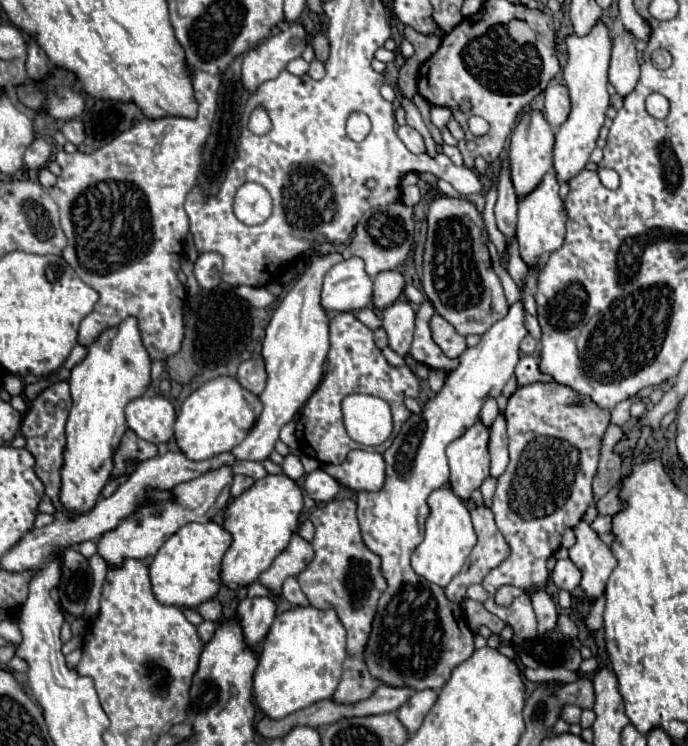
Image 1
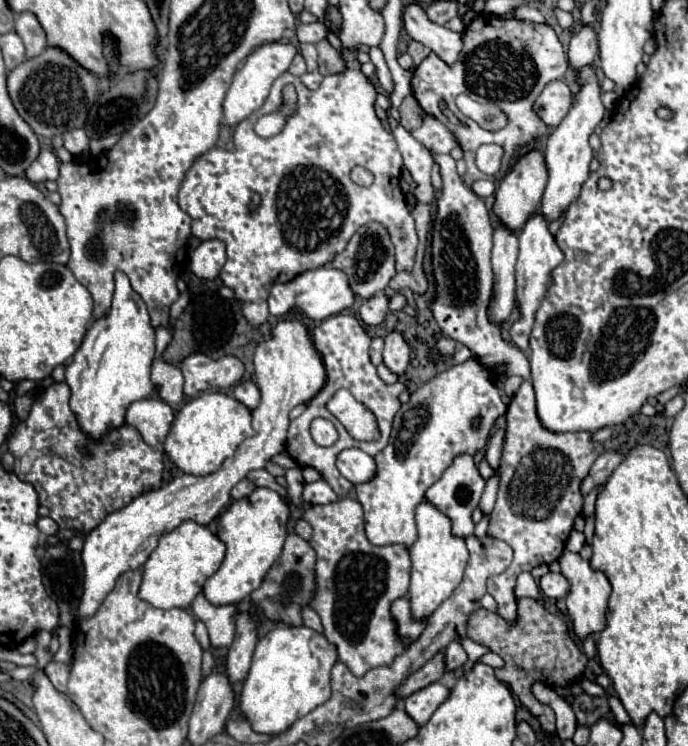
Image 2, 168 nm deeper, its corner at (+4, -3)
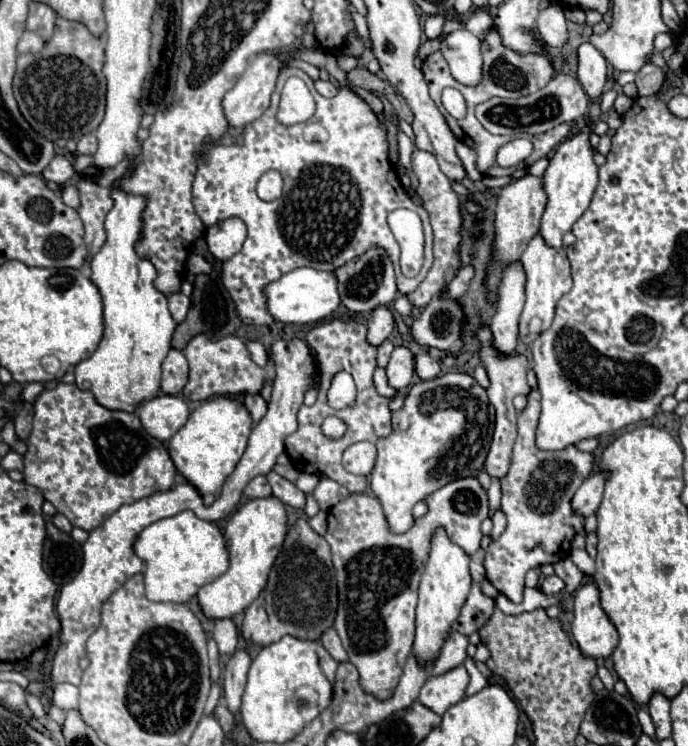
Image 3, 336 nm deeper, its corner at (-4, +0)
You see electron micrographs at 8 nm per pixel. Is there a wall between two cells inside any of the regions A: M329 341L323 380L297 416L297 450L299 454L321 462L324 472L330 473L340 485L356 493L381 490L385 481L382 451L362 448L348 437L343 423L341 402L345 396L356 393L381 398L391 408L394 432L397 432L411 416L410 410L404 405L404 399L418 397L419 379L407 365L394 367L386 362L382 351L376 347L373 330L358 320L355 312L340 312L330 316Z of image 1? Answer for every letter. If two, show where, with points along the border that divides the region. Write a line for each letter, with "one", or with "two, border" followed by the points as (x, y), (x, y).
A: two, border (361, 447), (353, 448), (339, 464), (324, 463), (321, 465)

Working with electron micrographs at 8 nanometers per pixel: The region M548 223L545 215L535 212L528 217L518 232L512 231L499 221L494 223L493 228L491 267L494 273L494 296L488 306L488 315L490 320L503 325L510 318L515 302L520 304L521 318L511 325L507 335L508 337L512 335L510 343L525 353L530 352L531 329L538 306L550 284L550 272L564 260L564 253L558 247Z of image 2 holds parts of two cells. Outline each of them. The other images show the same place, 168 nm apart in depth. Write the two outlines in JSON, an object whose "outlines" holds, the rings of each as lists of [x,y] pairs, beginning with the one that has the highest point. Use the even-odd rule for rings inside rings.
{"outlines":[[[[535,212],[528,217],[526,223],[523,223],[523,227],[517,232],[519,252],[515,266],[515,291],[516,302],[520,304],[521,318],[511,325],[507,335],[508,337],[512,335],[512,339],[509,339],[510,343],[515,344],[525,353],[530,352],[531,329],[538,306],[542,302],[543,295],[546,294],[548,284],[550,284],[550,272],[564,260],[564,253],[558,247],[548,223],[545,215],[541,212]]],[[[496,221],[493,228],[491,267],[494,273],[494,296],[488,306],[490,320],[501,325],[510,318],[516,302],[515,266],[519,252],[517,232]]]]}

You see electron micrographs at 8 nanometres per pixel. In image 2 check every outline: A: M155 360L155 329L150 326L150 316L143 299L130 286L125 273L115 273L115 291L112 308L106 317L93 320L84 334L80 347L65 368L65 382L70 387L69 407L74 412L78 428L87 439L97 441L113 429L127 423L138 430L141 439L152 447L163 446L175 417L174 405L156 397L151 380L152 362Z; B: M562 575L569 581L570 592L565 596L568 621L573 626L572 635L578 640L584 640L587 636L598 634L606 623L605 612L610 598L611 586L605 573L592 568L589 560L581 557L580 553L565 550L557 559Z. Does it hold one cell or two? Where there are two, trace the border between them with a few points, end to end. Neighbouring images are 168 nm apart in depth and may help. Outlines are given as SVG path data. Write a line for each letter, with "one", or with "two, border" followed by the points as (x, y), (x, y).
A: two, border (153, 395), (132, 402), (125, 410), (125, 422)
B: one

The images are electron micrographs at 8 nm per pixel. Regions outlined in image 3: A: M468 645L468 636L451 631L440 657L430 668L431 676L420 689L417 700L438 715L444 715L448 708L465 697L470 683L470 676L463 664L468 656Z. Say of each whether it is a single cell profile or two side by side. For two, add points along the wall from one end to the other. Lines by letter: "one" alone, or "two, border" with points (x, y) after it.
A: two, border (462, 664), (460, 663), (442, 673), (431, 675)

